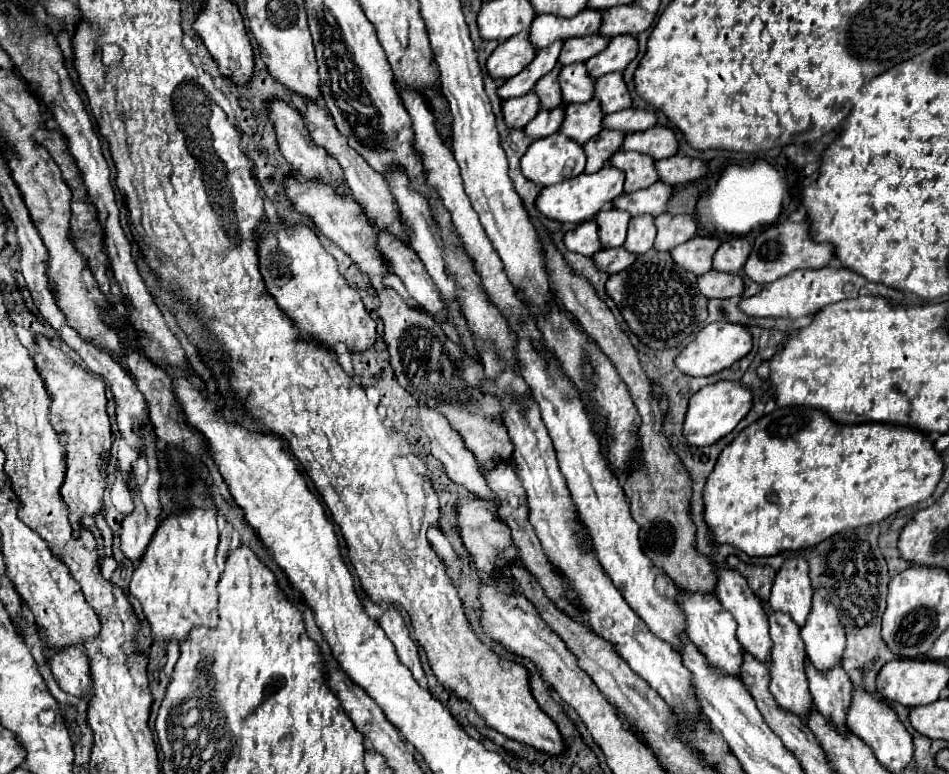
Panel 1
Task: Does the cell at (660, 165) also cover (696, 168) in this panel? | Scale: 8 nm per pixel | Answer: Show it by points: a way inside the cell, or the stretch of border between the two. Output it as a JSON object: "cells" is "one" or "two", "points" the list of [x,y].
{"cells":"one","points":[[671,164],[685,168]]}

